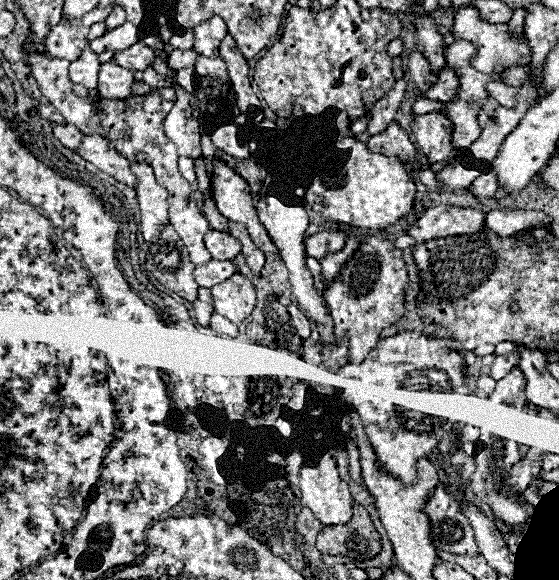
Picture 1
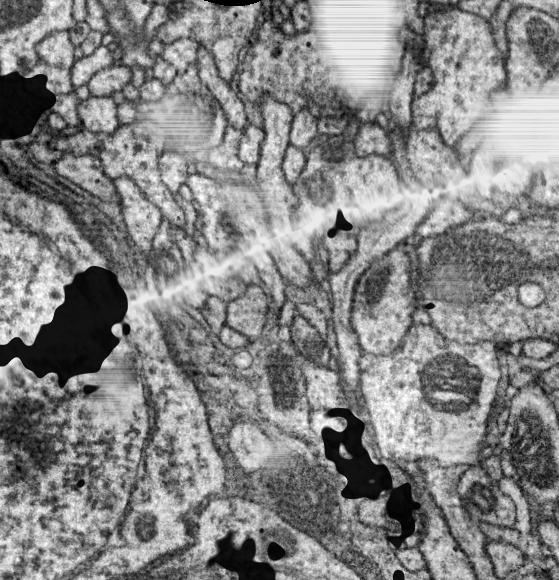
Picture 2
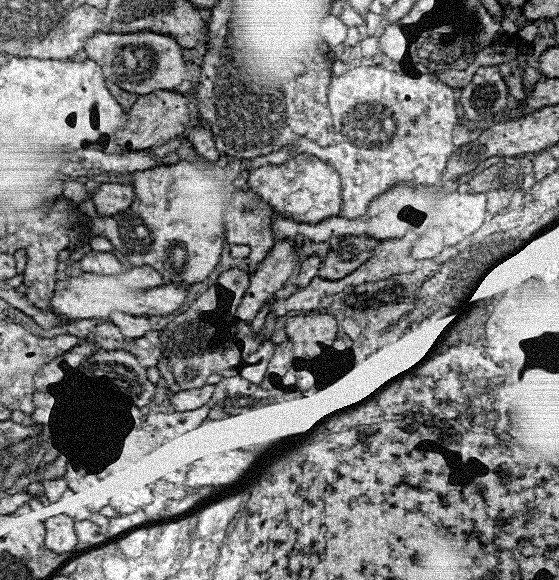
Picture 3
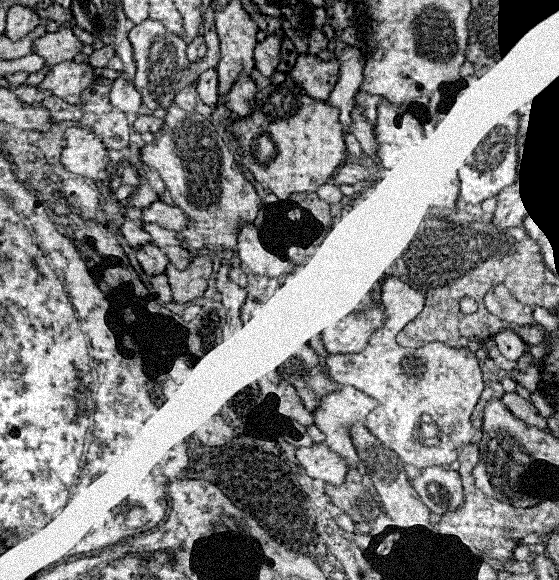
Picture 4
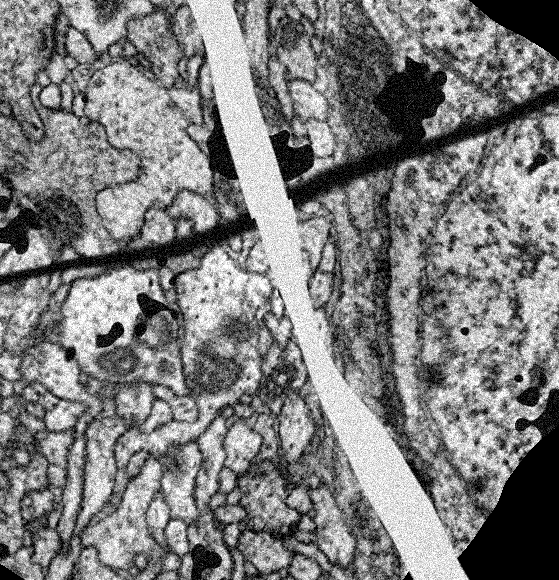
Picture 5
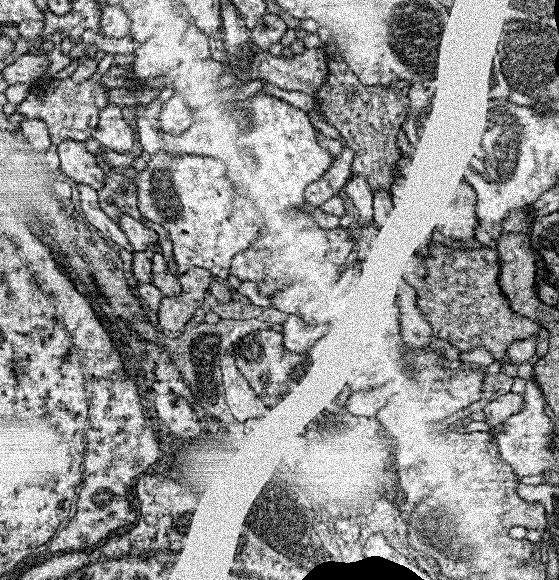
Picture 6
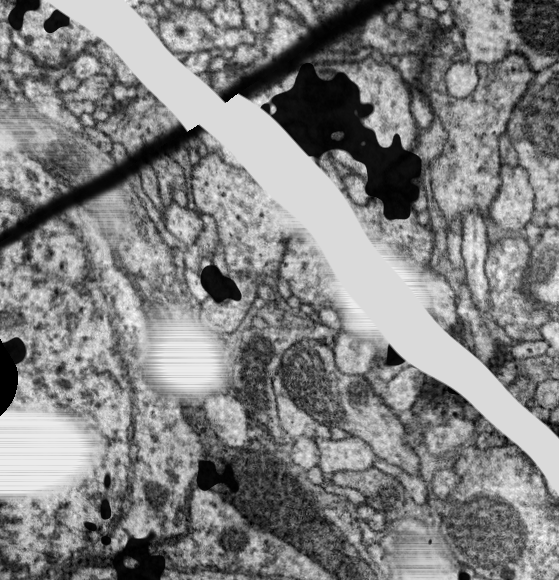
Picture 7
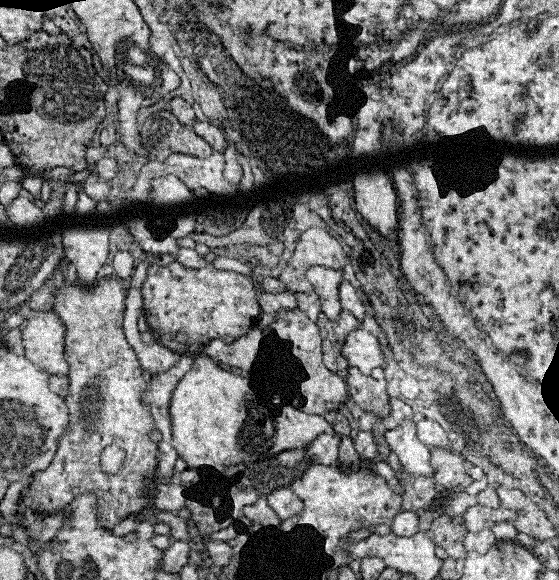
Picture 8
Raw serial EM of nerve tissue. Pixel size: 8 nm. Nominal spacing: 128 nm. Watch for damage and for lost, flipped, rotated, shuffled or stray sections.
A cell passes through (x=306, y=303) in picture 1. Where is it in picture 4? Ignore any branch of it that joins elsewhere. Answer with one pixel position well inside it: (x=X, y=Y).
(x=238, y=33)

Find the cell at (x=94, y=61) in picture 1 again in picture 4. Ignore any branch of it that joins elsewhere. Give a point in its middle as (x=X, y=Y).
(x=30, y=94)

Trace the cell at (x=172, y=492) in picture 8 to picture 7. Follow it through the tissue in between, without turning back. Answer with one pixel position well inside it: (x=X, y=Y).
(x=410, y=21)

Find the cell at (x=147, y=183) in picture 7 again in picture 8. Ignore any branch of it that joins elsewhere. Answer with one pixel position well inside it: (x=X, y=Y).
(x=399, y=410)

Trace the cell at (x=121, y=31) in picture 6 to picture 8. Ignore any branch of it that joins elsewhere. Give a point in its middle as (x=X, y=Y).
(x=370, y=567)

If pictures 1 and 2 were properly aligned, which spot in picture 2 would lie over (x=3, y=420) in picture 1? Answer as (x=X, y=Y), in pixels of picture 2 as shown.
(x=37, y=420)

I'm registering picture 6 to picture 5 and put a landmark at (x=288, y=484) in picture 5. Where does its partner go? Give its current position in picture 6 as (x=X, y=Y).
(x=54, y=129)

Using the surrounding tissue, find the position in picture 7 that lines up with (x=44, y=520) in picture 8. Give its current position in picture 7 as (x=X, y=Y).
(x=536, y=24)

